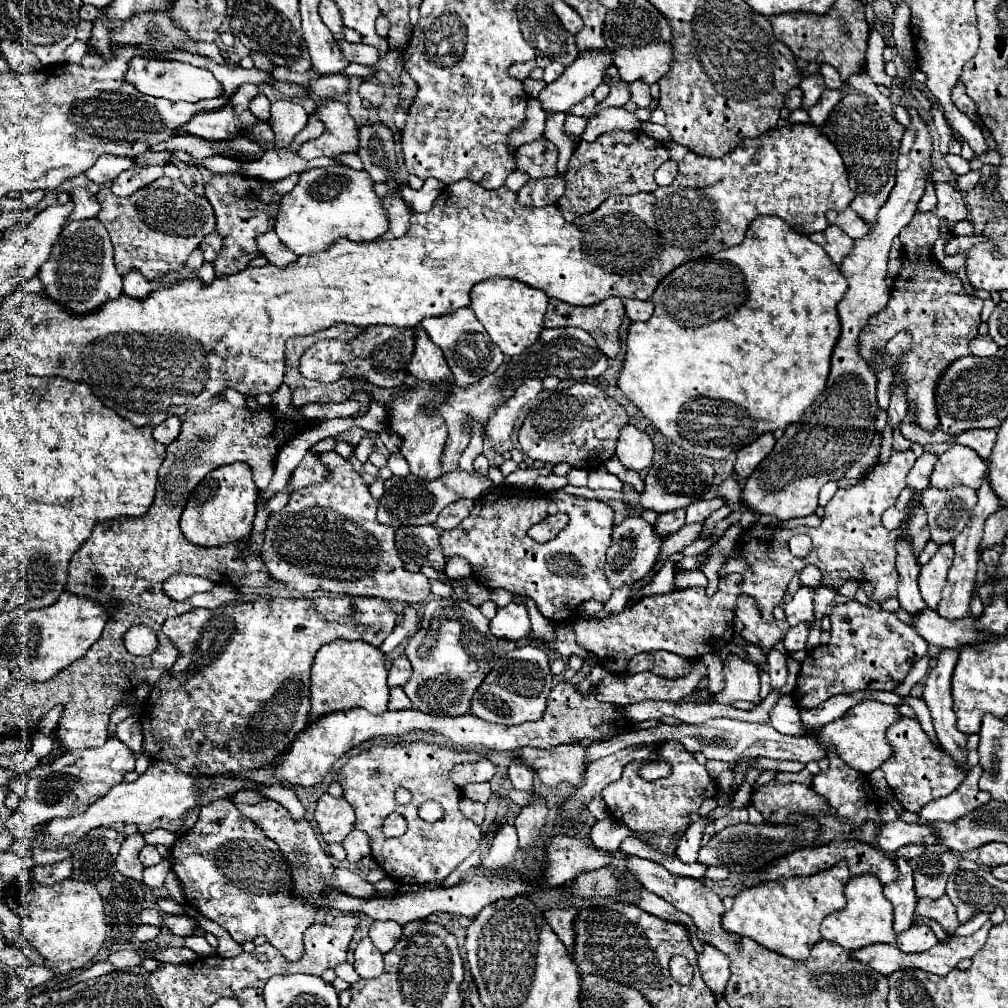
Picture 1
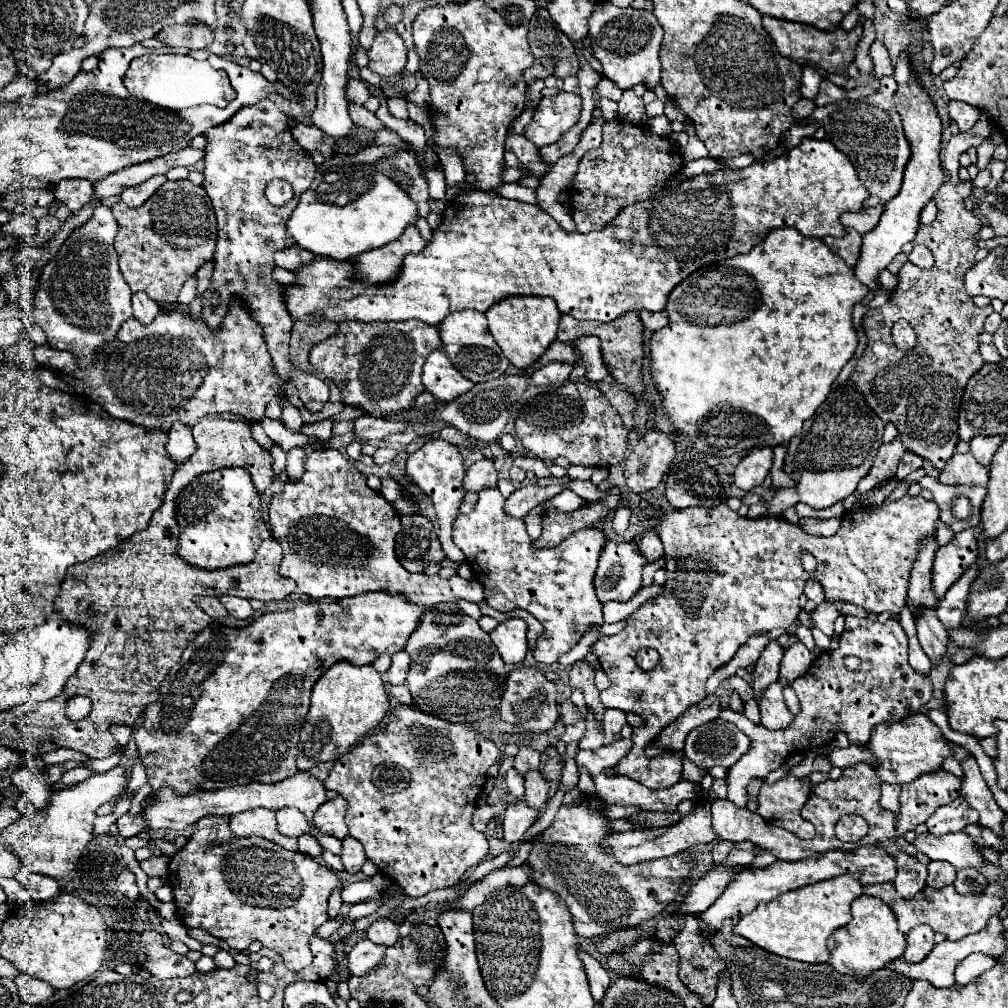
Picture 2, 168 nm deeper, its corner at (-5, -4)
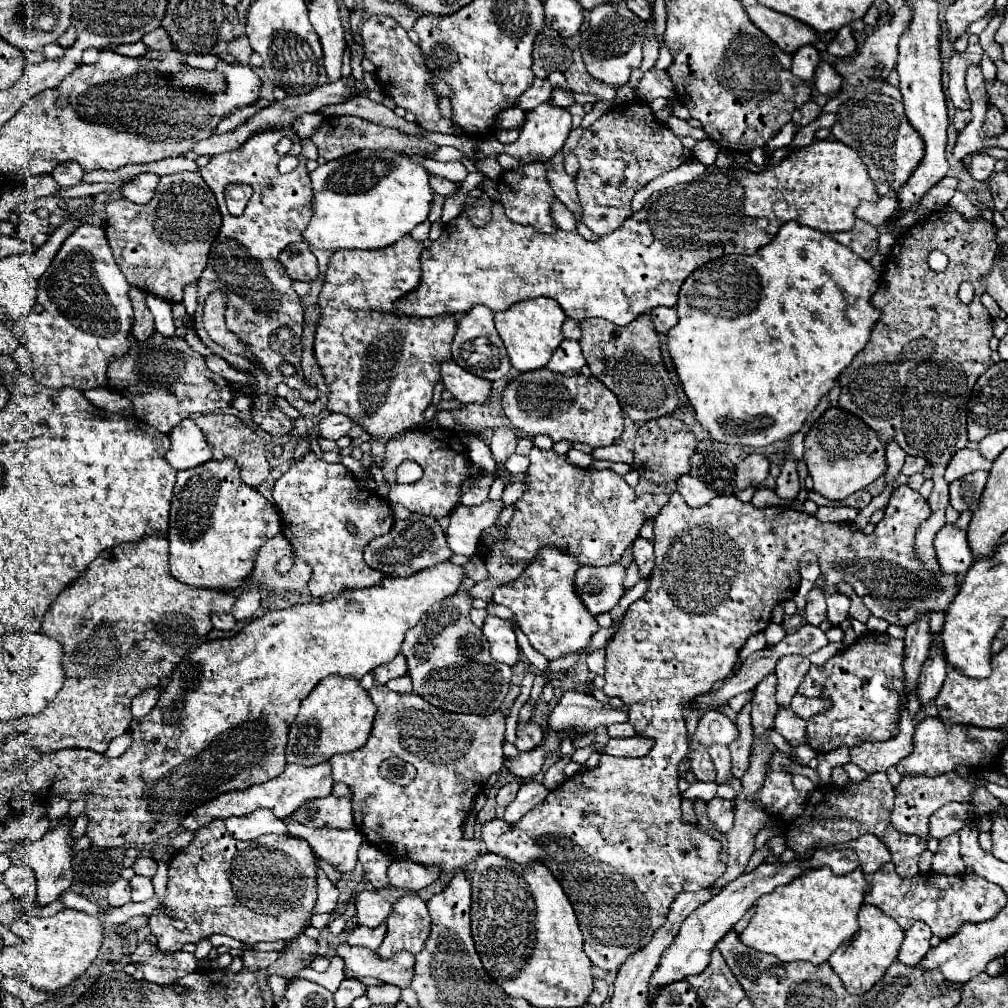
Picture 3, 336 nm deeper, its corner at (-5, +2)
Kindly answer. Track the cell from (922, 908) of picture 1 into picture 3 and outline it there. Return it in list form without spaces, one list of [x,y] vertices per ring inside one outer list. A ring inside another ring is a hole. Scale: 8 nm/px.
[[[886,863],[880,871],[868,875],[870,891],[864,903],[876,905],[888,917],[892,917],[904,931],[912,927],[914,921],[924,921],[932,933],[940,939],[956,933],[964,923],[980,923],[992,919],[1004,905],[1006,895],[986,879],[975,875],[938,875],[938,873],[918,873],[912,879],[902,879],[894,871],[892,863]]]

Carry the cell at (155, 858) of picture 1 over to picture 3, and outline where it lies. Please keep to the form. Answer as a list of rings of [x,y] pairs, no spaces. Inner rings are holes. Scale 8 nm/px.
[[[140,857],[140,859],[136,859],[136,863],[132,865],[132,869],[136,871],[136,875],[154,877],[154,873],[156,873],[156,861],[150,859],[150,857]]]

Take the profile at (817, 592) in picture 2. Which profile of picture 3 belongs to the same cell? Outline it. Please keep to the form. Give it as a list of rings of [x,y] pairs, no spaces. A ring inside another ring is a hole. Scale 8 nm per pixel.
[[[812,587],[808,601],[806,601],[806,613],[804,619],[810,625],[820,625],[826,619],[826,595],[820,587]]]

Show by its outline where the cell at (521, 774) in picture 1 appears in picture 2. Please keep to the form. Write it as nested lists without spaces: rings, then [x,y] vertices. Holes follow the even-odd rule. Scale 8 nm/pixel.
[[[522,747],[514,759],[514,767],[518,769],[518,773],[526,773],[528,769],[538,769],[540,765],[540,753],[536,749],[530,747]]]

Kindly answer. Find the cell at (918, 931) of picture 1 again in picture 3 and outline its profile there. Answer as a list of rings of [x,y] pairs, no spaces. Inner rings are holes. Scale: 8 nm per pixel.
[[[916,921],[908,931],[906,931],[906,939],[900,947],[900,953],[898,953],[898,961],[904,963],[904,965],[918,965],[920,959],[928,953],[930,949],[930,927],[926,923],[920,923]]]

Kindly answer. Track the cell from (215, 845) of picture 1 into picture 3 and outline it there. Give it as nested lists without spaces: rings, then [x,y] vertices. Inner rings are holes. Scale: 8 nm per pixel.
[[[216,819],[208,827],[200,827],[194,833],[190,845],[178,851],[170,859],[170,881],[166,905],[172,909],[172,917],[184,923],[184,929],[176,929],[170,921],[160,921],[160,907],[150,917],[150,929],[162,951],[180,951],[184,943],[198,943],[214,933],[234,937],[242,943],[258,941],[292,941],[310,927],[310,917],[318,899],[318,867],[314,851],[304,839],[290,835],[264,835],[254,841],[236,841],[228,835],[224,821]]]

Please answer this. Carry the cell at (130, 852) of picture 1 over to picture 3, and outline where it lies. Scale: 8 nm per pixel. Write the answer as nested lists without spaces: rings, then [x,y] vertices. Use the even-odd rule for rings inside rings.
[[[120,877],[116,883],[110,885],[110,889],[108,889],[108,901],[110,901],[110,905],[120,907],[120,905],[124,905],[124,903],[130,901],[130,893],[132,893],[130,891],[130,883]]]

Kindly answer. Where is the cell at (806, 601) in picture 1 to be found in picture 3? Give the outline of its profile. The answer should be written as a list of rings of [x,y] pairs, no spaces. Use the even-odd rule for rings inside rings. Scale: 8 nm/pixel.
[[[832,593],[826,597],[826,603],[828,603],[828,621],[832,625],[840,625],[844,619],[848,619],[848,607],[850,607],[850,599],[846,595],[840,595],[840,593]]]

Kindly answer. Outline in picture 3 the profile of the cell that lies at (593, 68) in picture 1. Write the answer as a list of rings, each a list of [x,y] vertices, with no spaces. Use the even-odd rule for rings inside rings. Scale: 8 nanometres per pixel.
[[[546,101],[526,113],[520,137],[512,145],[504,145],[504,151],[512,157],[520,157],[524,165],[532,161],[546,161],[562,149],[570,129],[570,111]]]

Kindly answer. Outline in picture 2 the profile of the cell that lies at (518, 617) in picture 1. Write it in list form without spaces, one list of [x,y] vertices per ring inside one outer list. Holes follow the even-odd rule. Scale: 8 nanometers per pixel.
[[[522,619],[502,621],[490,633],[490,639],[496,645],[504,663],[518,665],[524,661],[528,651],[528,641],[526,641],[526,623]]]

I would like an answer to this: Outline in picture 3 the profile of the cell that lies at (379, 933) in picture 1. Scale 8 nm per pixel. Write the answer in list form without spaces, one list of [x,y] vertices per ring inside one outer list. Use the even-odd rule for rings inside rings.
[[[362,891],[356,897],[356,917],[358,917],[358,925],[378,927],[378,925],[382,925],[388,919],[390,913],[392,913],[392,905],[380,893]]]

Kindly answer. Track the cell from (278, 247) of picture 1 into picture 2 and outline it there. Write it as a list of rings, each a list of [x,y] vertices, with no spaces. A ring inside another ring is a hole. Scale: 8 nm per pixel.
[[[292,245],[292,247],[276,253],[276,265],[286,271],[292,271],[292,273],[296,273],[300,267],[304,267],[312,261],[314,261],[314,255],[308,253],[306,249],[302,249],[300,245]]]

